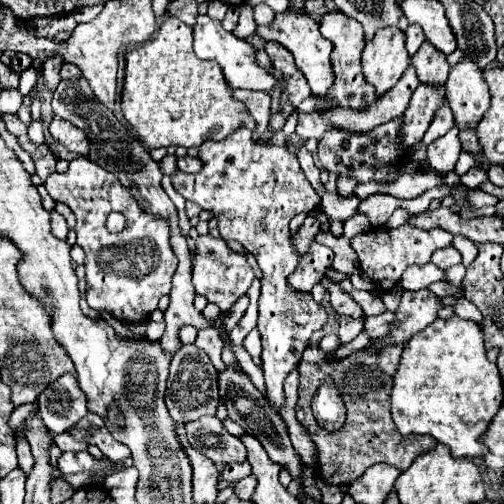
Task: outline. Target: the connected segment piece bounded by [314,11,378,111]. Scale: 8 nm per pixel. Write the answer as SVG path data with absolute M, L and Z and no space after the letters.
M328 11L320 19L320 31L334 45L332 55L330 55L332 71L334 71L334 85L330 87L330 91L326 95L314 95L314 99L334 103L336 107L358 109L358 111L376 103L378 95L376 95L374 87L370 87L370 83L366 83L366 79L362 75L362 65L360 65L360 53L362 53L362 47L364 47L362 25L356 19L350 19L350 17L342 15L342 11Z

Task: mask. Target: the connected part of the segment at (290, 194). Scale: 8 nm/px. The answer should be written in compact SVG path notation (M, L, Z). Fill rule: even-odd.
M244 125L238 127L232 135L228 135L228 137L222 139L222 141L206 141L206 143L202 143L200 153L198 153L198 159L202 161L202 169L200 169L198 173L182 173L182 171L176 171L176 173L172 175L172 185L174 185L174 189L176 189L184 199L194 201L194 203L200 205L202 209L210 211L210 213L218 219L218 231L220 231L220 237L222 237L224 241L238 241L238 243L242 243L242 245L244 245L254 257L256 257L256 261L258 261L258 265L260 265L260 269L262 269L262 273L264 273L264 277L262 277L262 293L260 293L260 299L258 299L258 313L260 313L260 315L258 315L258 329L260 329L260 335L262 335L262 369L264 369L264 379L266 379L266 399L268 399L268 403L280 413L280 409L282 409L284 403L286 403L286 395L284 395L284 379L288 377L288 373L290 373L292 369L298 367L298 363L300 363L300 359L302 359L302 353L304 353L304 349L306 349L306 345L308 345L308 341L310 341L310 335L312 335L314 331L322 329L324 323L326 323L326 319L328 319L324 307L318 305L318 303L310 297L310 293L294 291L294 289L286 283L286 277L298 267L298 261L300 261L300 257L302 257L302 255L294 249L294 245L292 245L292 233L290 233L290 229L288 229L288 223L292 221L292 217L294 217L296 213L306 213L306 211L316 209L316 207L320 205L320 195L318 195L318 193L314 191L314 187L308 183L304 171L300 169L298 157L296 157L294 153L290 153L284 145L282 145L282 147L260 147L260 145L252 143L250 131L248 131L248 127L244 127Z

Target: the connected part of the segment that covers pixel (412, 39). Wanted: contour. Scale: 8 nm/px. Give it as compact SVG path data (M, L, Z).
M410 25L410 27L406 29L406 49L408 49L408 53L414 55L422 43L424 43L422 29L420 29L418 25Z

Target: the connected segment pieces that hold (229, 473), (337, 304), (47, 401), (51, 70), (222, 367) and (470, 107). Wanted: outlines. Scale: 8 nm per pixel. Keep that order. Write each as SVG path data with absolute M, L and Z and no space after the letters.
M248 461L243 463L232 463L226 464L224 470L222 472L222 479L226 479L226 481L240 481L240 479L244 479L246 475L251 474L251 466Z
M324 277L320 283L322 283L324 289L328 291L328 295L330 295L330 305L332 305L332 309L336 309L336 313L340 313L340 315L350 315L350 317L360 317L360 315L364 315L362 307L360 307L338 283L334 283L334 281L326 279L326 277Z
M70 373L50 383L50 387L46 387L42 395L38 395L36 403L44 425L54 435L66 433L88 413L86 395L78 387L76 377Z
M52 57L52 59L46 59L46 63L44 63L44 69L42 69L42 73L44 73L44 79L46 79L46 85L48 85L48 89L50 91L54 91L56 89L56 85L60 83L60 65L62 65L62 57Z
M212 327L202 329L202 345L198 345L198 347L200 347L202 351L210 353L210 359L212 359L214 367L216 367L220 373L222 373L222 371L226 371L226 363L224 363L224 361L222 361L222 357L220 357L224 343L222 343L220 333L218 333L216 329L212 329Z
M462 57L462 59L450 69L450 75L448 75L444 87L446 87L446 103L450 105L458 127L460 127L460 129L464 129L466 125L476 127L476 125L478 125L478 119L482 119L482 115L488 111L488 105L490 105L488 85L486 85L486 81L484 81L484 77L482 77L482 69L478 67L478 63L474 63L474 59Z

